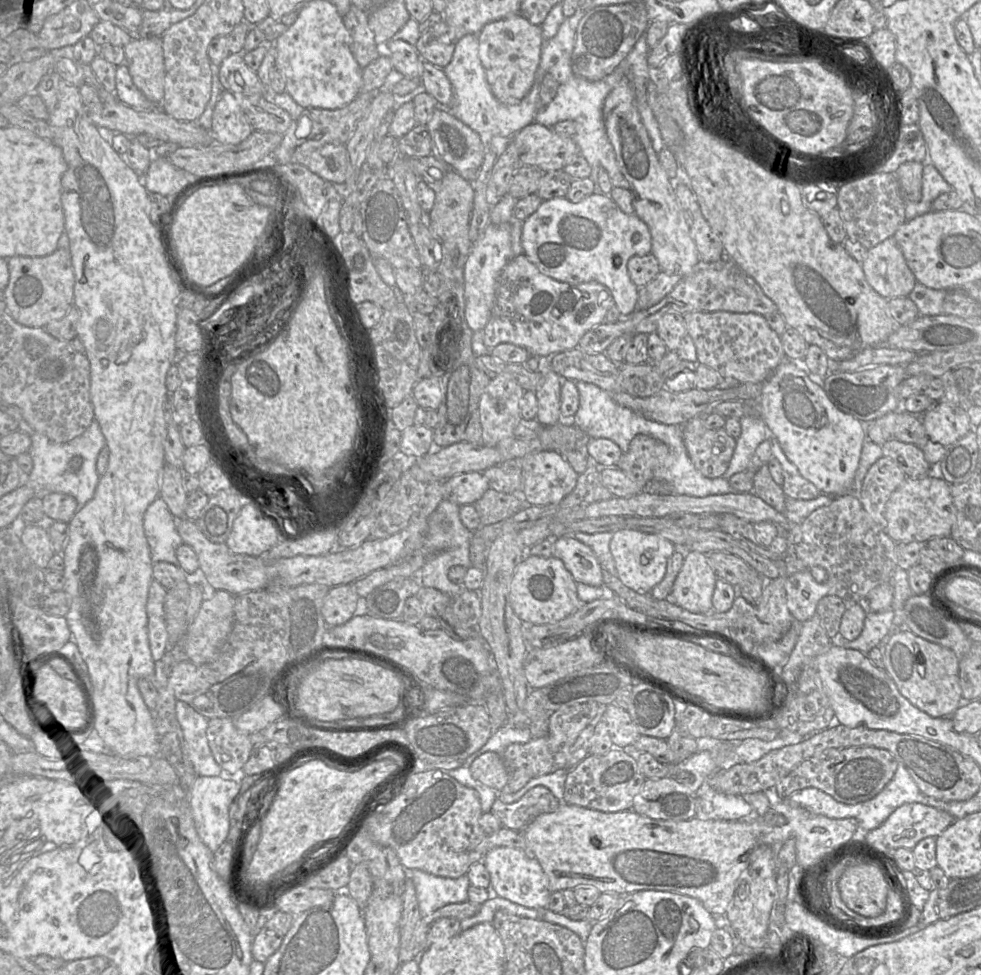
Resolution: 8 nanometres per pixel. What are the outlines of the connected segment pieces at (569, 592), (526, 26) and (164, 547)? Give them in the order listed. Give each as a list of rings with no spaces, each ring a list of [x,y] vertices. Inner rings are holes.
[[[527,555],[517,567],[510,583],[510,604],[514,613],[533,625],[558,622],[577,610],[577,582],[564,563],[554,557]]]
[[[517,13],[489,22],[478,33],[478,38],[479,58],[484,67],[487,82],[493,95],[503,104],[518,104],[531,90],[535,80],[535,73],[540,64],[544,43],[541,26],[531,24],[523,15]]]
[[[160,496],[146,510],[144,530],[152,562],[168,562],[180,567],[176,549],[183,541],[177,531],[177,519]]]

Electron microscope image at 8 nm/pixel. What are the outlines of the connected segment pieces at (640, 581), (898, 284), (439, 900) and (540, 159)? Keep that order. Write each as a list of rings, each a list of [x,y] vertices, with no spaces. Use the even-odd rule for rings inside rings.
[[[623,527],[613,533],[610,551],[621,582],[635,592],[650,593],[663,580],[668,560],[675,552],[675,545],[661,535]]]
[[[893,236],[868,249],[861,265],[869,285],[887,300],[908,297],[917,283]]]
[[[408,870],[407,877],[414,883],[422,918],[449,904],[468,901],[470,881],[467,875],[453,879],[437,877],[420,870]]]
[[[533,122],[517,132],[511,141],[519,151],[520,161],[523,166],[538,168],[541,172],[563,170],[578,155],[579,148],[573,137],[561,136],[551,127]]]

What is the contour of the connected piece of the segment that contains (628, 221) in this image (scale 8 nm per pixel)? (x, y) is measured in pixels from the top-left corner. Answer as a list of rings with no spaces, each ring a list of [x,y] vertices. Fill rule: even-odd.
[[[593,193],[578,203],[571,202],[567,197],[543,201],[536,212],[523,222],[521,240],[526,257],[546,276],[571,285],[598,282],[610,289],[623,316],[637,310],[639,288],[631,281],[627,264],[633,256],[651,253],[651,234],[648,226],[635,213],[625,214],[609,195]]]

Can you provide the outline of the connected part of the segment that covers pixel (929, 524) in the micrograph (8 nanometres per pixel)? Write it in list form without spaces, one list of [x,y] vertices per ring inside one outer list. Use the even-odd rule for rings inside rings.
[[[938,472],[906,480],[892,493],[885,510],[886,534],[896,543],[918,542],[923,545],[938,537],[950,537],[955,522],[955,507],[950,485]]]

